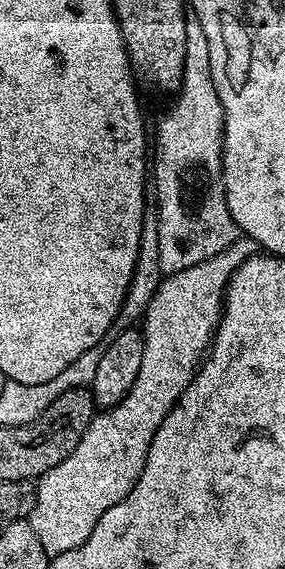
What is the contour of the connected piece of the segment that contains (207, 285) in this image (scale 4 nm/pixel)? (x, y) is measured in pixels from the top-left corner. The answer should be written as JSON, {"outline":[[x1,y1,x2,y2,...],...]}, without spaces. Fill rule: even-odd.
{"outline":[[241,235,225,250,213,255,213,259,205,259,203,263,193,263,193,267,185,267,185,271,166,274,162,278,152,301,148,305,146,316,141,321,143,335,143,354,141,355,141,379,129,387,129,395,121,399,111,409,96,412,89,423,85,435,73,451,61,463,38,478,35,489,35,506,31,509,29,520,37,539,41,539,41,547,48,553,64,553,81,547,89,535,93,535,93,527,97,527,97,519,113,507,113,503,121,503,129,491,137,483,141,471,145,467,145,459,149,455,149,443,153,443,153,435,157,435,157,427,169,415,169,411,181,399,181,395,195,378,195,372,211,348,211,338,215,336,215,326,223,313,223,293,232,275,245,263,245,259,254,257,260,252,258,243,251,237]]}

